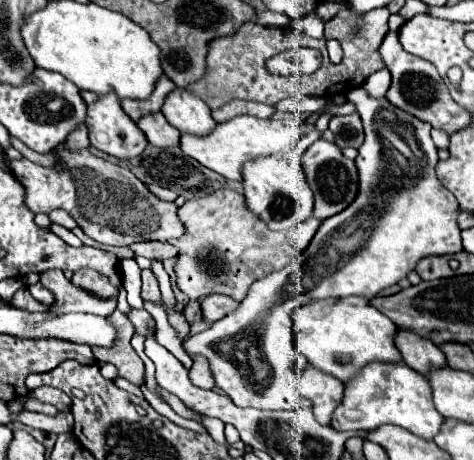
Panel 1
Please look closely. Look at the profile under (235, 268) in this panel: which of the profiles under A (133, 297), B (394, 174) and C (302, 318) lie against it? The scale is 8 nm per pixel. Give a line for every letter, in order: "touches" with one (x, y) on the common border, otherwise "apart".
A: apart
B: touches (260, 279)
C: apart

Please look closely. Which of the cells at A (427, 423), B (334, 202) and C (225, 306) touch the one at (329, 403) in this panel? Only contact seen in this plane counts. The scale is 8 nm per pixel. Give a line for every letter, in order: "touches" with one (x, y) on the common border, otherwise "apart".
A: touches (337, 404)
B: apart
C: apart

